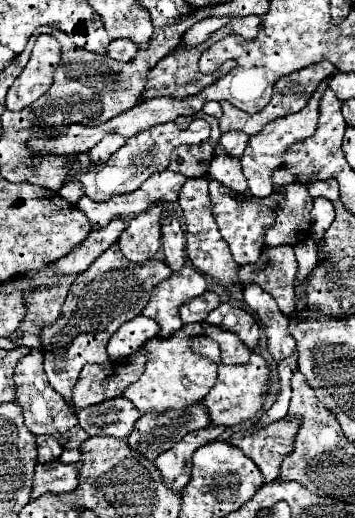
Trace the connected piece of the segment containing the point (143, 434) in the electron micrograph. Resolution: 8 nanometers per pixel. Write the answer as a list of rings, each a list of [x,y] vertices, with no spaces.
[[[203,402],[189,404],[181,410],[149,412],[137,420],[133,434],[127,438],[129,446],[147,458],[157,458],[161,452],[173,448],[185,434],[207,428],[211,424]]]

